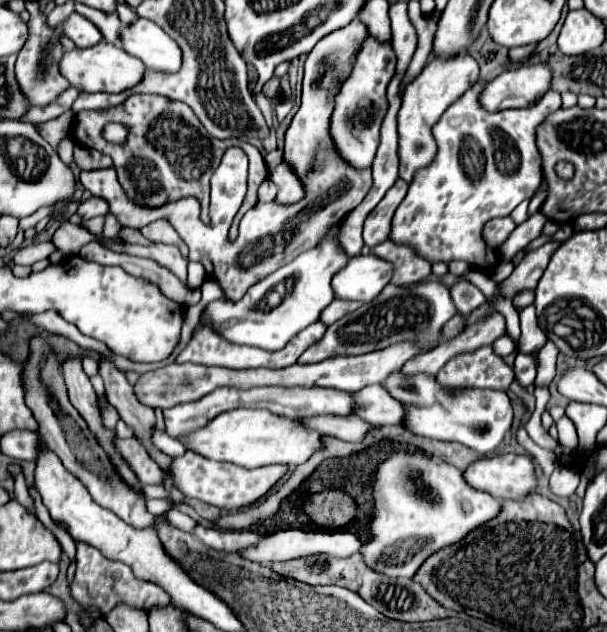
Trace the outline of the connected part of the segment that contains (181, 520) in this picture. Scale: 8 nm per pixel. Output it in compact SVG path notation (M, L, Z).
M170 510L170 512L168 512L168 522L170 522L172 526L176 526L178 530L184 530L184 532L194 534L196 520L194 520L194 518L190 518L188 514L180 512L180 510Z

